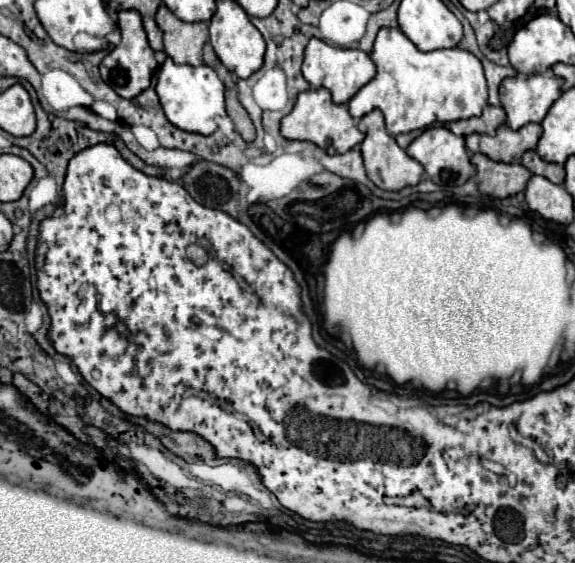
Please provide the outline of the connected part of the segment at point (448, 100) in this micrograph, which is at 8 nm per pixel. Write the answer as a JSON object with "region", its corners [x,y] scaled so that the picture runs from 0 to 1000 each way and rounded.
{"region":[[[671,46],[657,57],[643,103],[654,114],[657,128],[650,142],[630,153],[626,163],[605,181],[605,192],[616,210],[630,210],[650,192],[661,192],[671,210],[671,231],[682,242],[744,227],[751,220],[776,220],[835,206],[842,188],[849,185],[838,114],[814,89],[779,85],[734,92],[696,50],[675,53]]]}

